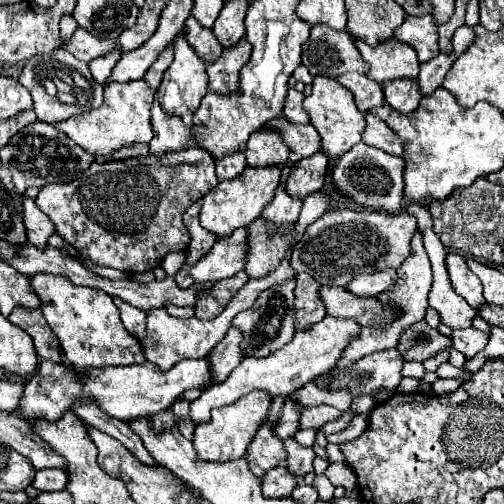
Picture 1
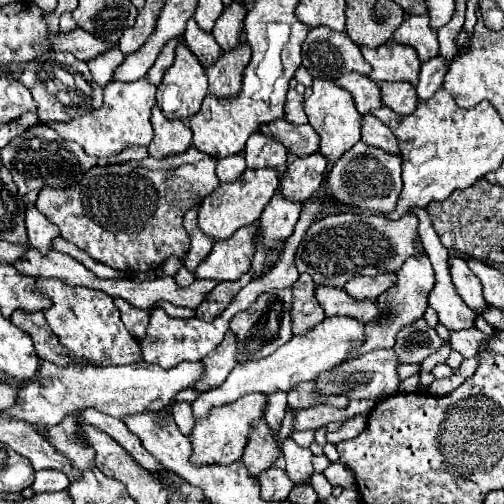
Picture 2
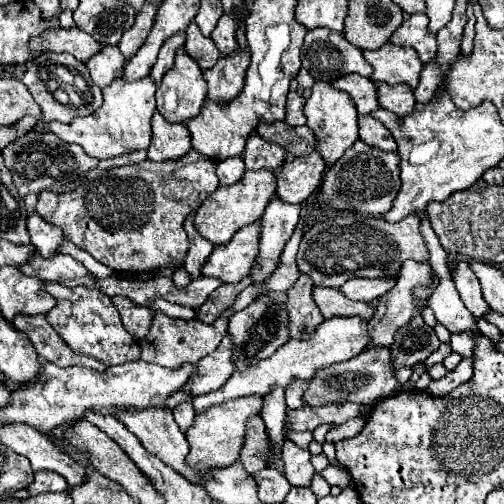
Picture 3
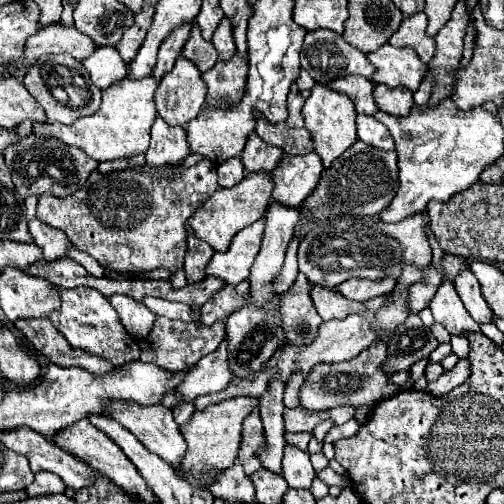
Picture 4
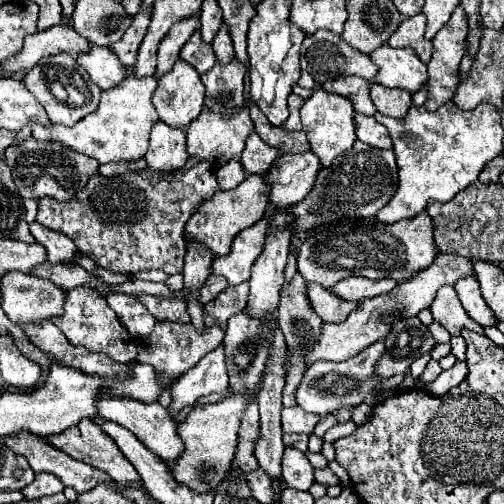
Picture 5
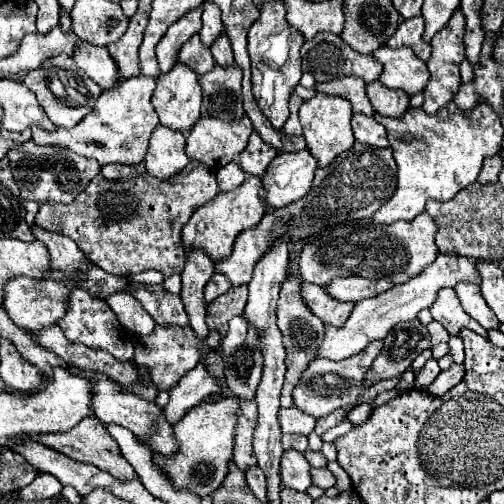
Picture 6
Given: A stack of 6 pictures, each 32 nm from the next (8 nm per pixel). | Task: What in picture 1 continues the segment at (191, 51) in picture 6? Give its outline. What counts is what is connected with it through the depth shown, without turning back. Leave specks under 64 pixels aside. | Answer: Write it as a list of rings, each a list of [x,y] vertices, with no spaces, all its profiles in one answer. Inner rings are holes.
[[[192,16],[186,20],[186,26],[188,26],[188,44],[200,56],[200,60],[204,64],[216,62],[218,56],[222,54],[222,48],[218,44],[218,40],[212,36],[212,30],[200,28],[200,24],[196,24],[196,20]]]

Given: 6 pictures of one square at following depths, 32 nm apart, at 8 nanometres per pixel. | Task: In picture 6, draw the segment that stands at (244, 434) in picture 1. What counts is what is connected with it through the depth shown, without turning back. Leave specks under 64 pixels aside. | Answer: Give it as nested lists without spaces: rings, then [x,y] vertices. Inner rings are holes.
[[[222,398],[218,402],[200,402],[196,408],[186,412],[184,418],[176,422],[172,428],[178,450],[170,456],[162,456],[160,452],[152,450],[152,462],[170,478],[176,490],[190,490],[192,494],[204,498],[210,496],[222,484],[234,448],[236,410],[238,410],[236,398]]]

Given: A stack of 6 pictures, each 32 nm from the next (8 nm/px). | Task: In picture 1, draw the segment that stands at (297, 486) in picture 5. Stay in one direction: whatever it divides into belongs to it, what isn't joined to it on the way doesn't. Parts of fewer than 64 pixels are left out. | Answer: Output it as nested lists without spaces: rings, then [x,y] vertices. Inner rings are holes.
[[[294,438],[284,440],[286,448],[286,468],[294,478],[304,478],[308,472],[312,472],[312,460],[314,460],[314,450],[300,446]]]

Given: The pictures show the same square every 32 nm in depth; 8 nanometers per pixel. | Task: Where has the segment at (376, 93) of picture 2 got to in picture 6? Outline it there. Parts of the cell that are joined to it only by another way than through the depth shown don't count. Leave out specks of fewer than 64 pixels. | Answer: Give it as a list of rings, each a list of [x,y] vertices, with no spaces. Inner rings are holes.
[[[348,76],[348,78],[336,78],[332,82],[320,82],[318,86],[318,92],[322,94],[328,94],[328,96],[340,96],[340,98],[346,98],[354,112],[360,112],[360,114],[374,114],[372,112],[372,104],[368,104],[368,96],[364,92],[366,84],[364,80],[356,78],[356,76]]]

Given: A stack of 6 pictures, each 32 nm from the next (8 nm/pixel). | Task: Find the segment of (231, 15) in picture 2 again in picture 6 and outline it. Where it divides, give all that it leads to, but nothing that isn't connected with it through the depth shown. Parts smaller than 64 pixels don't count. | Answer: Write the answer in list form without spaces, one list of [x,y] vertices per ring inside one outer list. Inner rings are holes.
[[[224,32],[220,34],[220,38],[210,46],[212,58],[218,66],[232,66],[234,64],[234,56],[232,56],[232,48],[230,48],[230,40],[228,36],[224,36]]]

